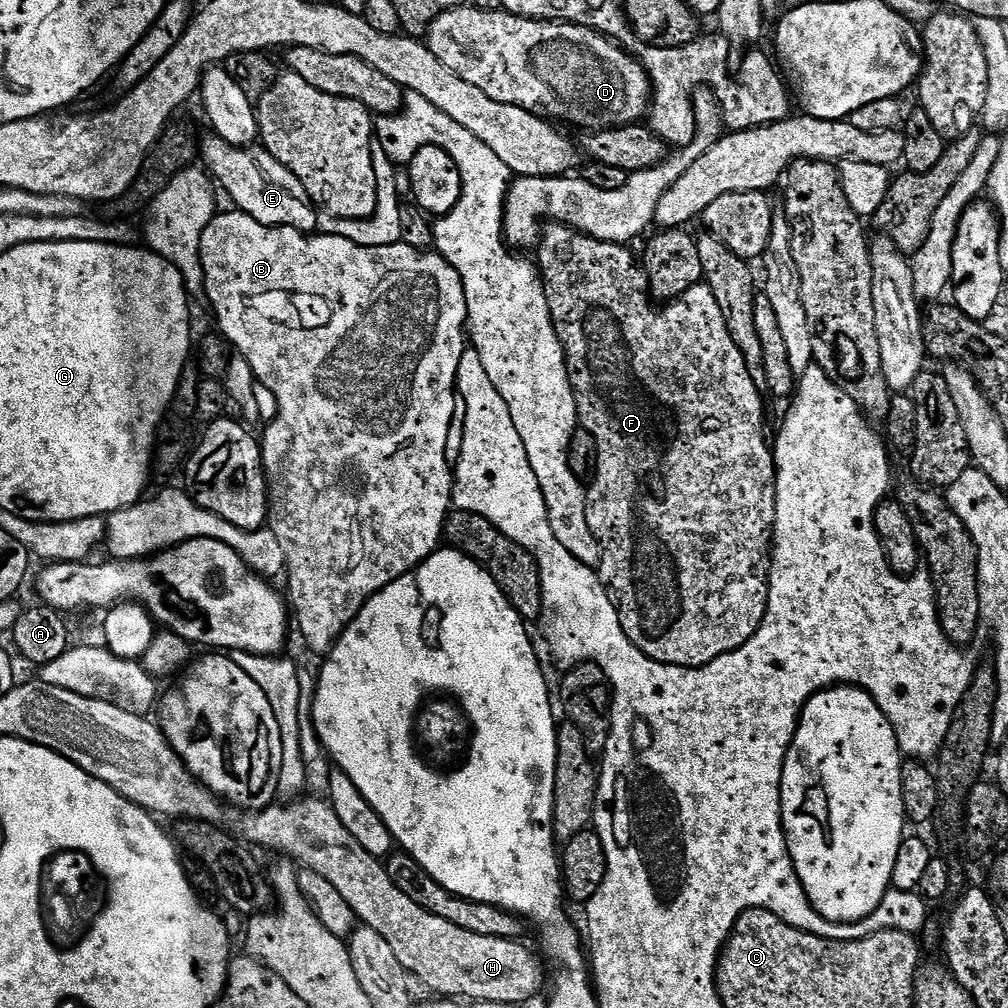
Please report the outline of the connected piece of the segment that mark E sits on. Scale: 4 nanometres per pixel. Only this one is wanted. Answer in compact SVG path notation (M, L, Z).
M215 134L201 139L198 152L202 164L210 173L211 179L233 200L235 207L245 212L254 222L262 222L271 228L293 228L299 232L315 233L317 209L306 194L304 184L267 152L263 146L235 148Z

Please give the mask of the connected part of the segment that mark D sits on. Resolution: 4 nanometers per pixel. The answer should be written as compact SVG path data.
M461 6L443 12L428 27L428 48L462 82L478 86L482 94L510 106L518 106L535 116L565 120L589 133L607 128L621 128L645 119L652 98L652 79L635 55L623 52L617 41L581 24L565 24L562 20L531 20L506 11L487 12L475 6Z

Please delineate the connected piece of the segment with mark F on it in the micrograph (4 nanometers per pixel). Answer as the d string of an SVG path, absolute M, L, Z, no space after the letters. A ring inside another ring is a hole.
M548 222L543 225L534 260L540 269L554 330L566 358L566 370L576 403L576 419L579 427L590 433L596 443L596 467L586 488L586 522L590 522L590 530L600 543L601 553L606 554L598 565L600 580L618 610L618 622L622 622L626 638L630 638L642 654L663 664L701 668L714 662L714 658L730 654L750 642L758 626L762 626L768 605L772 531L776 525L776 458L770 436L764 433L765 397L754 378L750 378L750 370L746 370L742 350L734 346L734 338L730 338L730 330L726 330L726 318L722 318L722 309L718 307L710 286L703 282L695 284L678 299L657 306L648 291L648 277L638 263L637 253L635 256L630 249L586 236L566 224Z

